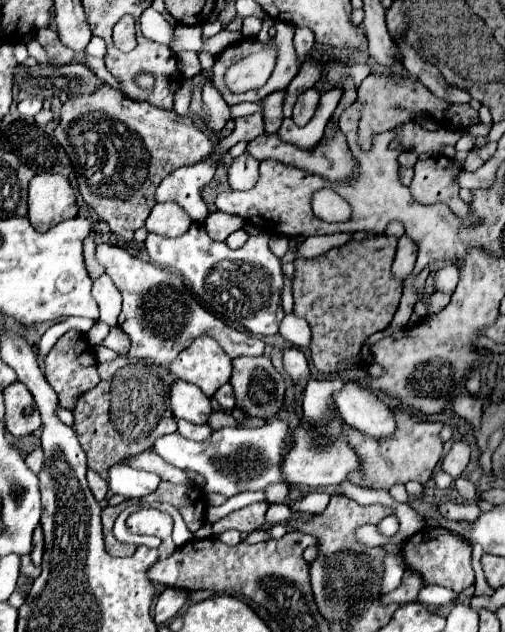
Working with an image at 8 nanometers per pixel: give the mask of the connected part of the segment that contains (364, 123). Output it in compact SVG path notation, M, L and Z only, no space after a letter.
M368 75L362 85L358 87L358 103L362 103L362 111L360 111L360 129L358 129L358 143L362 149L370 147L372 143L372 135L374 133L382 133L382 131L390 131L392 127L396 127L398 123L406 123L412 119L414 113L420 115L434 115L446 109L454 109L460 123L454 123L454 127L458 129L468 129L470 125L478 123L478 111L474 111L470 105L450 105L438 97L434 97L426 87L422 87L422 83L414 81L414 79L402 79L402 77L382 77L382 75Z

